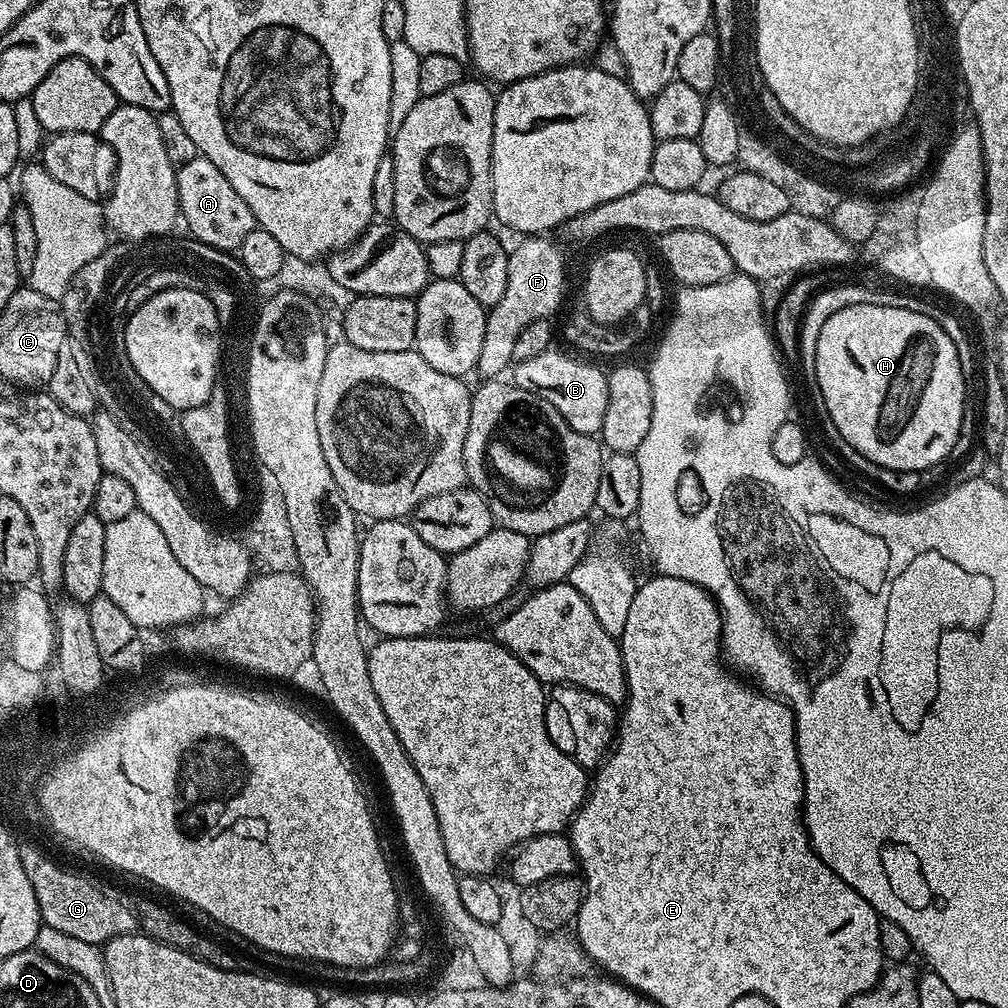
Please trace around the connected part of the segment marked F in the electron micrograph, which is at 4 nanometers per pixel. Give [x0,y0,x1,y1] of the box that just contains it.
[475,234,564,378]

